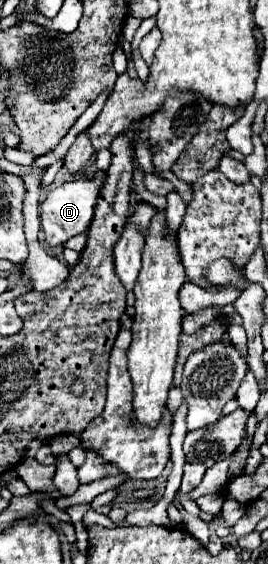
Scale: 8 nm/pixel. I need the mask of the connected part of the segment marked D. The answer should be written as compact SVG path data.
M97 171L91 181L79 179L71 183L63 183L61 187L53 189L47 199L41 203L41 229L43 229L43 239L53 245L53 247L63 247L71 237L83 233L89 229L91 219L93 219L93 209L99 197L99 191L103 187L105 173Z

